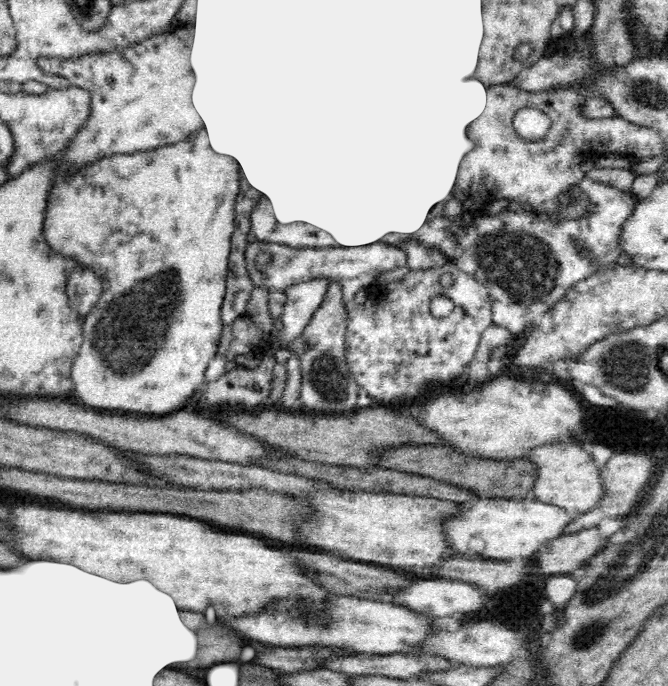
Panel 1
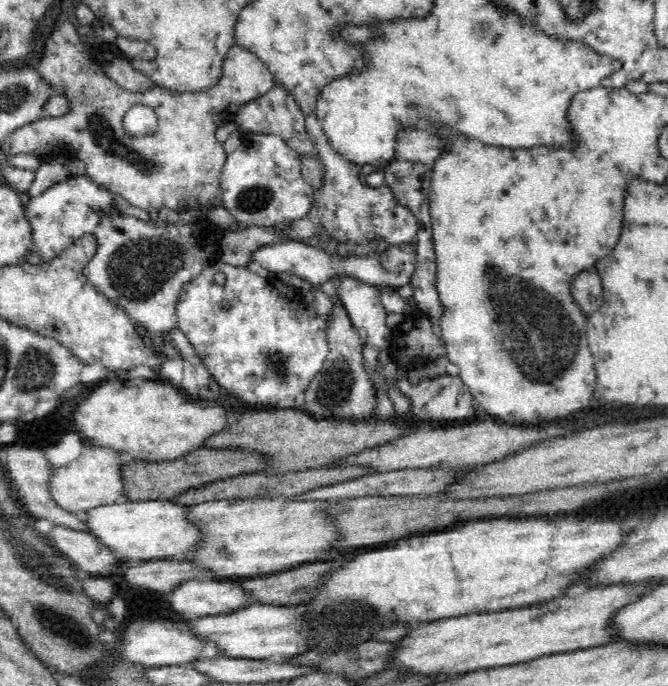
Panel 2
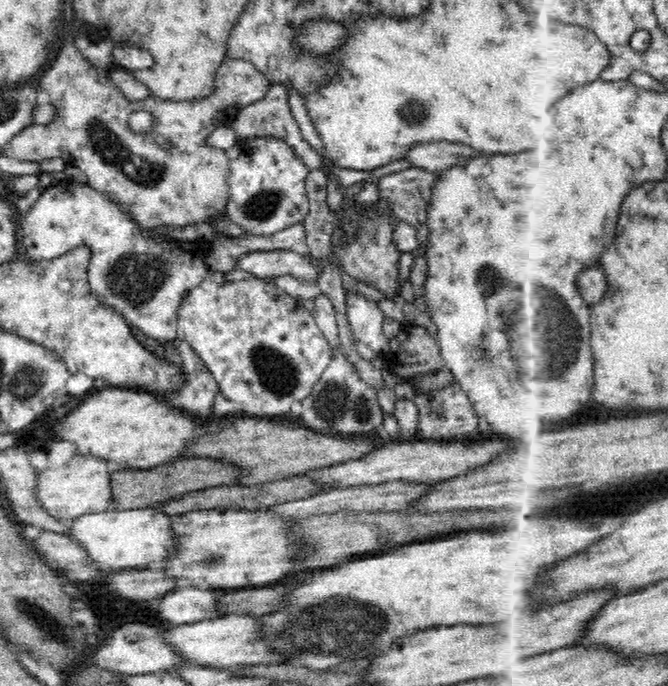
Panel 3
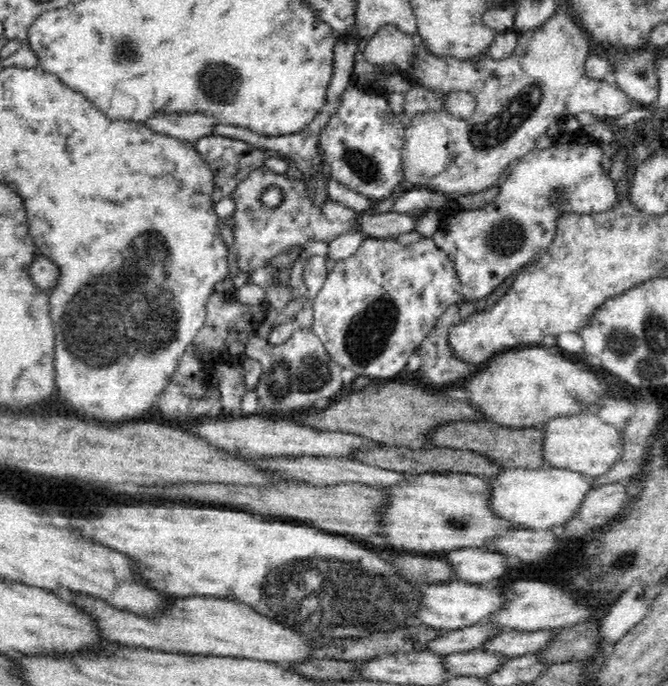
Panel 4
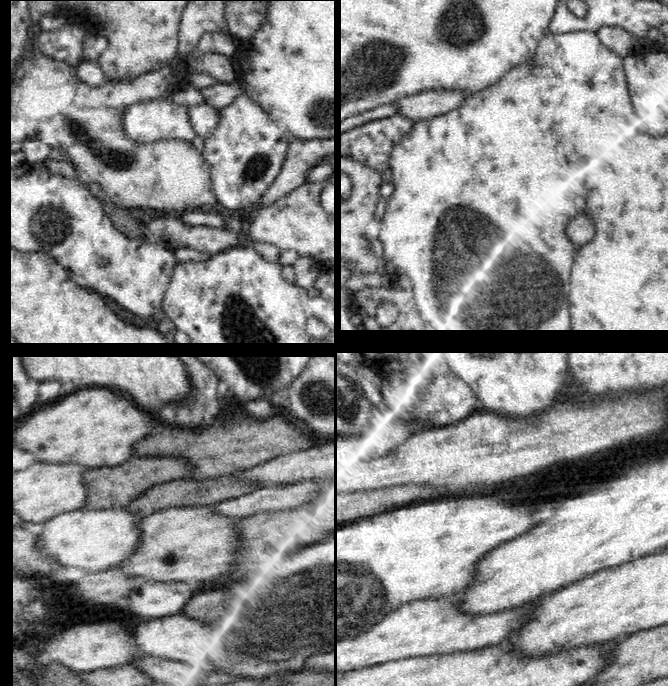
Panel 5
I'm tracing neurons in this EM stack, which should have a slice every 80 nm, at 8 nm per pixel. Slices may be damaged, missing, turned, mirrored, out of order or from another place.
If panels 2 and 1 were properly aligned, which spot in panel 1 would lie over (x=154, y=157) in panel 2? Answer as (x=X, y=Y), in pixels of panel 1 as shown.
(x=513, y=157)

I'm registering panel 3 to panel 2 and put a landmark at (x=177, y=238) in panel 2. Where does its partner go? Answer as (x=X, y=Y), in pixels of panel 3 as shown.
(x=177, y=245)

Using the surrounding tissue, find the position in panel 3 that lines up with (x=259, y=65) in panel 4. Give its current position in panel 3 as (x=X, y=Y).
(x=374, y=99)

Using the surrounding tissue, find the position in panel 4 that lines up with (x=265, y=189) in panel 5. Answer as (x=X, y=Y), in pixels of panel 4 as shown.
(x=343, y=180)

